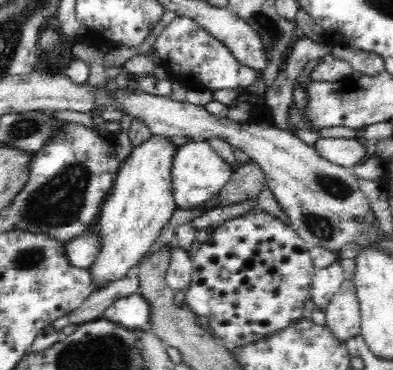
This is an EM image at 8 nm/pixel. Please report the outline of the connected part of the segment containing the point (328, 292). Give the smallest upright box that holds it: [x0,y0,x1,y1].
[310,260,343,311]

